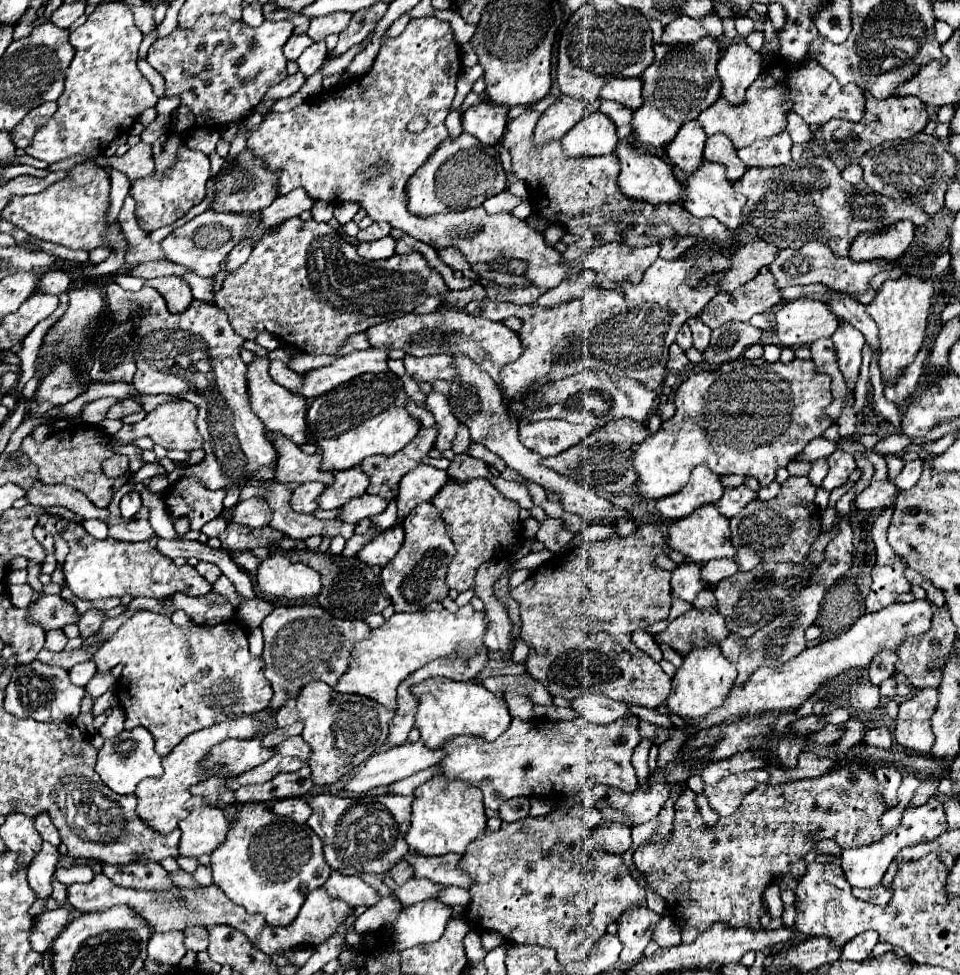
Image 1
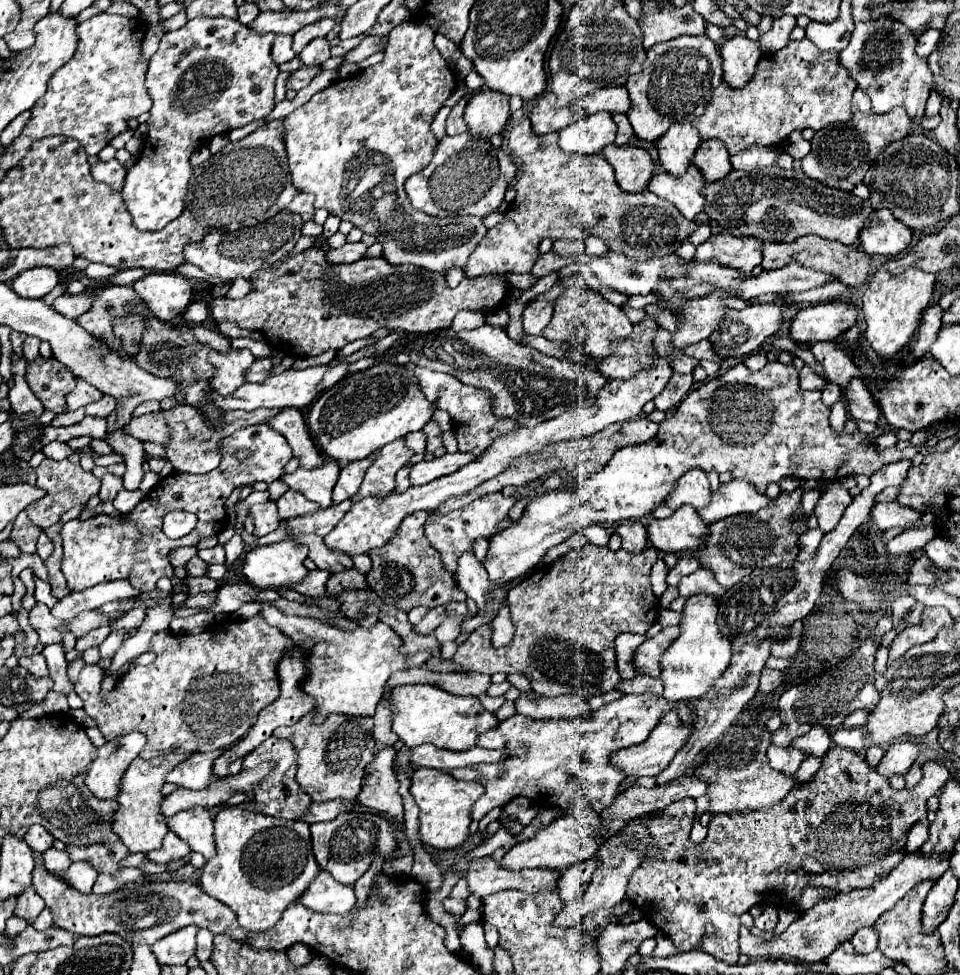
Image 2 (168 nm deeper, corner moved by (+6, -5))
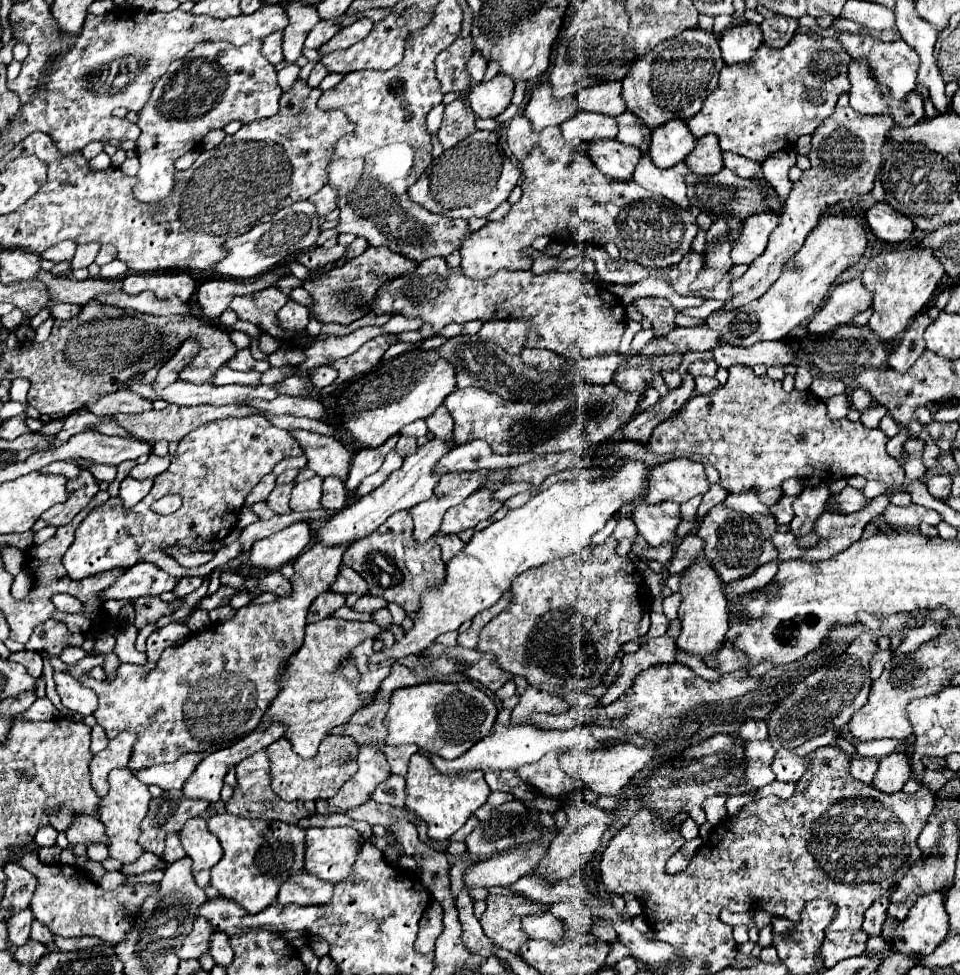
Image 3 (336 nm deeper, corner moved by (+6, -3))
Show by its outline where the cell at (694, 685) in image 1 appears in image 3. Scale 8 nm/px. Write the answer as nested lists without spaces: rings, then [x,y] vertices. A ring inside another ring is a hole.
[[[700,555],[698,561],[684,571],[680,581],[680,595],[682,603],[678,609],[678,619],[682,629],[676,639],[676,647],[688,655],[700,657],[702,661],[710,655],[718,655],[724,647],[724,635],[728,631],[728,601],[722,593],[720,577],[704,559],[704,555]]]

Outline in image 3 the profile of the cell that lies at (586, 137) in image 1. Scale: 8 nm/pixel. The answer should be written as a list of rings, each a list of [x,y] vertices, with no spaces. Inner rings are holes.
[[[580,109],[572,119],[560,125],[566,141],[598,141],[598,139],[614,139],[618,135],[618,123],[614,117],[606,117],[600,113],[588,113]]]

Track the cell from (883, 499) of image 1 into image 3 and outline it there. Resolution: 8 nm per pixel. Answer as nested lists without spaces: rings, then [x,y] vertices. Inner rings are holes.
[[[890,505],[884,511],[884,521],[892,527],[906,527],[906,531],[914,531],[918,529],[920,523],[928,523],[928,525],[938,525],[942,521],[942,517],[932,511],[932,509],[924,509],[920,505],[908,505],[908,507],[896,507]]]

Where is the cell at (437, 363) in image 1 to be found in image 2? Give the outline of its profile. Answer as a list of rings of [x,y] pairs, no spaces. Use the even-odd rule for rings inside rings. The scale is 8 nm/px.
[[[416,367],[414,373],[416,373],[418,381],[420,381],[420,387],[422,387],[424,395],[430,401],[436,401],[438,409],[444,409],[444,411],[450,413],[460,451],[482,455],[492,445],[492,441],[496,437],[506,435],[506,433],[520,427],[518,421],[512,419],[512,417],[504,417],[504,423],[502,423],[502,419],[494,415],[494,411],[492,411],[492,395],[488,395],[488,391],[476,391],[476,387],[468,387],[468,385],[460,383],[452,375],[444,375],[444,373],[438,373],[438,371],[428,371],[424,367]]]

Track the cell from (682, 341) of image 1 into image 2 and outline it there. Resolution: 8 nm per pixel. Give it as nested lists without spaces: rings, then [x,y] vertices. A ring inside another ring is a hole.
[[[704,339],[704,341],[700,341],[700,343],[692,345],[692,347],[686,347],[684,353],[688,357],[696,357],[696,359],[708,359],[708,361],[716,361],[716,363],[722,363],[724,361],[718,353],[714,353],[712,343],[708,339]]]

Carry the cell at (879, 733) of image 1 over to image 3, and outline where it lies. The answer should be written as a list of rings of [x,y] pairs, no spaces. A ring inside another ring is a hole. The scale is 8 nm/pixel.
[[[854,757],[852,763],[850,763],[850,773],[858,781],[870,783],[872,777],[874,777],[874,773],[876,773],[876,767],[878,767],[878,761],[872,759],[872,757]]]

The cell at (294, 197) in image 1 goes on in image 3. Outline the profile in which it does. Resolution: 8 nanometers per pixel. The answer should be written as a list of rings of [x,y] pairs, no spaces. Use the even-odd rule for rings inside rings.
[[[324,185],[318,193],[310,197],[310,201],[316,205],[318,217],[326,217],[336,207],[336,189],[332,189],[330,185]]]

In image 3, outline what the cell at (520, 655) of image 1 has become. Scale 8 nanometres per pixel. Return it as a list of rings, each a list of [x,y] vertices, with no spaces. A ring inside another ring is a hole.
[[[532,685],[524,689],[520,695],[518,705],[512,709],[512,723],[526,723],[532,713],[550,713],[550,715],[560,715],[568,709],[568,703],[556,695],[536,691]]]

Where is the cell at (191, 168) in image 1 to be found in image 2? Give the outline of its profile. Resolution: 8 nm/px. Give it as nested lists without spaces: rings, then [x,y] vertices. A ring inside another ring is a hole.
[[[202,17],[188,21],[178,31],[168,31],[160,49],[152,55],[148,67],[146,87],[154,101],[150,109],[148,135],[144,139],[136,165],[128,171],[122,197],[132,215],[132,221],[140,231],[160,231],[174,221],[184,209],[184,197],[192,175],[190,156],[200,141],[208,141],[218,133],[228,133],[254,119],[264,119],[274,109],[274,81],[278,77],[278,65],[270,57],[270,45],[274,35],[256,35],[238,19],[228,17]]]

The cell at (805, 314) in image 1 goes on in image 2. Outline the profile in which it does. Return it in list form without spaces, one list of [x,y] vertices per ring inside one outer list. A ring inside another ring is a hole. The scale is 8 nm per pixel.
[[[834,299],[830,303],[806,307],[794,317],[790,325],[790,337],[796,343],[810,345],[818,341],[834,341],[856,323],[856,317],[856,305],[850,299]]]

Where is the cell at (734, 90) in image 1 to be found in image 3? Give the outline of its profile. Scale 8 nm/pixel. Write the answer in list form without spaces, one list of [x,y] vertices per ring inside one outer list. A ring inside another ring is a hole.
[[[736,23],[720,39],[720,49],[726,65],[746,65],[762,45],[762,31],[754,23]]]

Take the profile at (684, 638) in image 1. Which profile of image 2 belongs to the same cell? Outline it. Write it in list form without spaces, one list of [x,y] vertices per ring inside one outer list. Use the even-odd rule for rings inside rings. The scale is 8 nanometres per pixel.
[[[664,627],[656,637],[646,639],[632,657],[632,665],[638,675],[650,675],[658,677],[660,675],[660,655],[668,649],[668,645],[676,639],[678,627]]]

